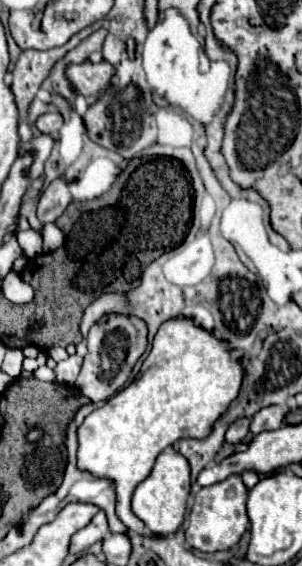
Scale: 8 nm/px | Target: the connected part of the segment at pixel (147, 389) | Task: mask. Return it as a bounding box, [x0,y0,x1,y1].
[78,317,246,535]

